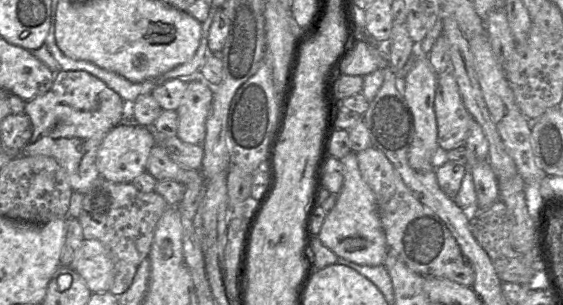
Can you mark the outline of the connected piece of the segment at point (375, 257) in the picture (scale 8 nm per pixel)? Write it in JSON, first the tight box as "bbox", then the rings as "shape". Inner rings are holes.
{"bbox":[317,151,388,265],"shape":[[[351,151],[340,161],[344,169],[343,187],[337,195],[335,206],[327,213],[317,236],[340,258],[360,265],[384,265],[388,246],[379,218],[375,195],[362,177],[357,153]]]}

